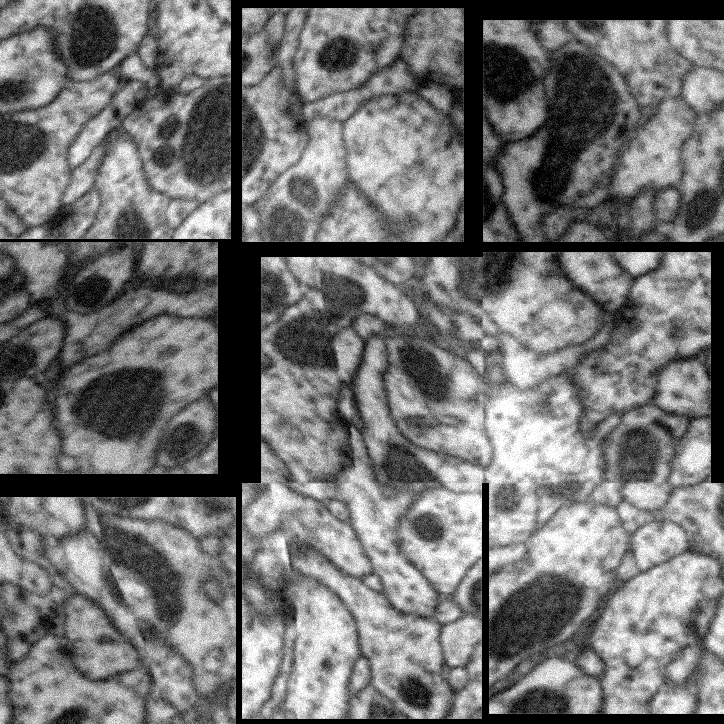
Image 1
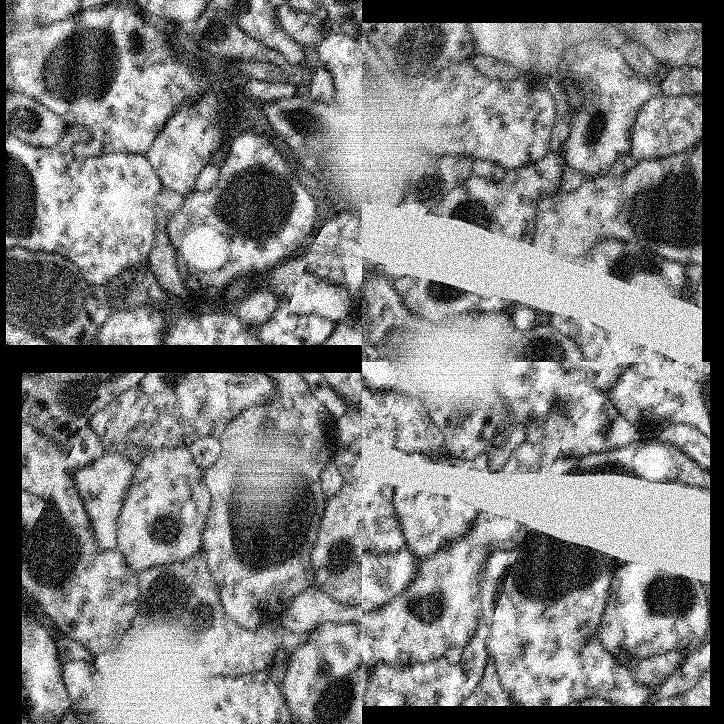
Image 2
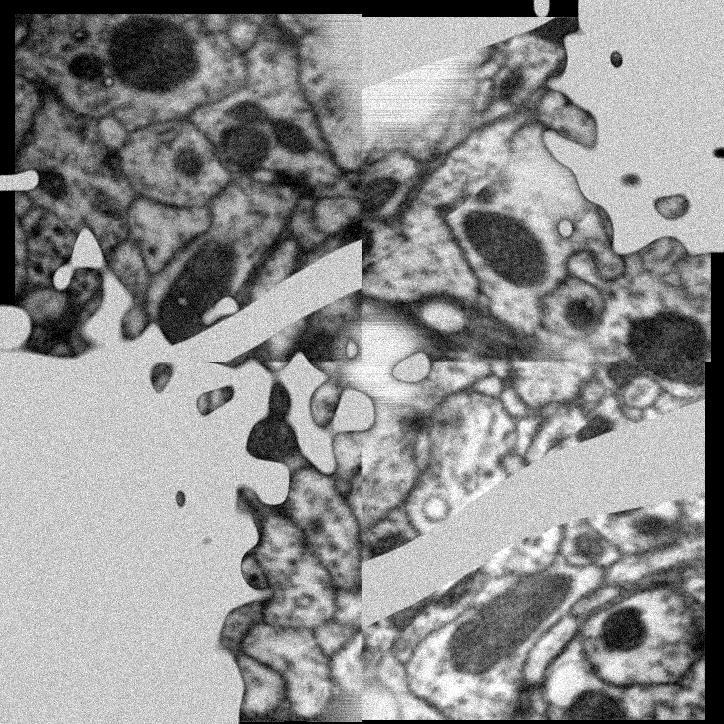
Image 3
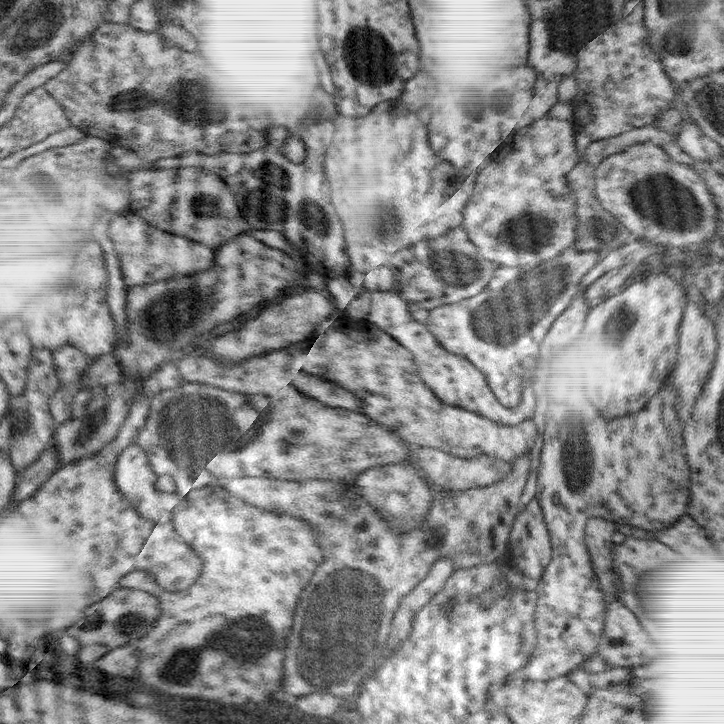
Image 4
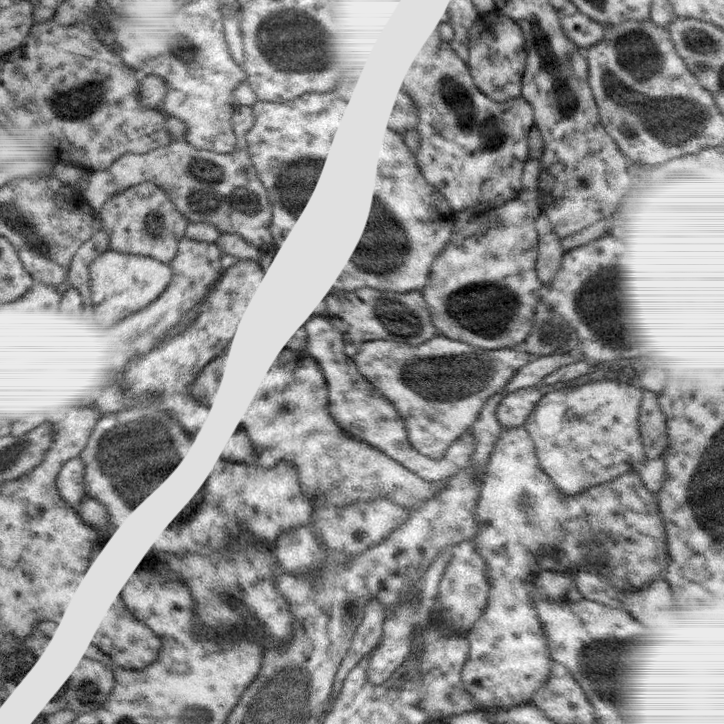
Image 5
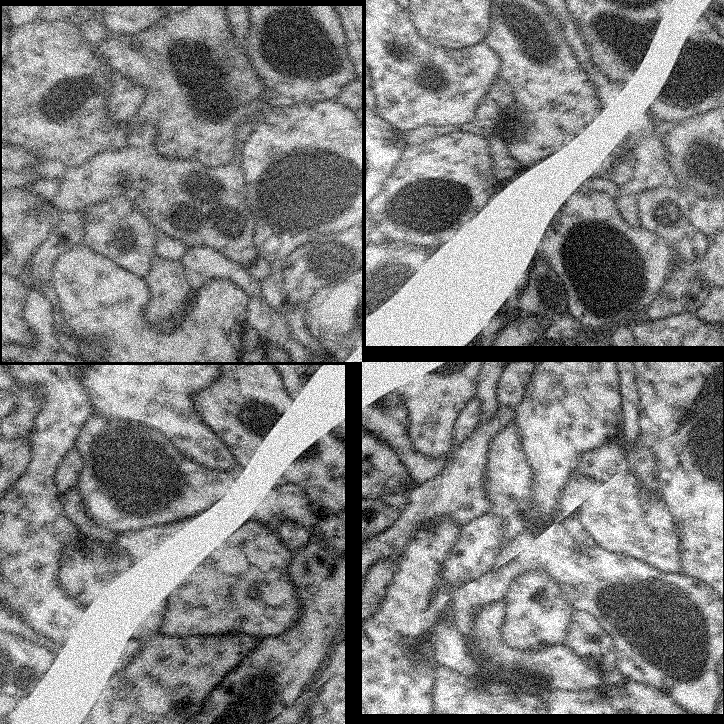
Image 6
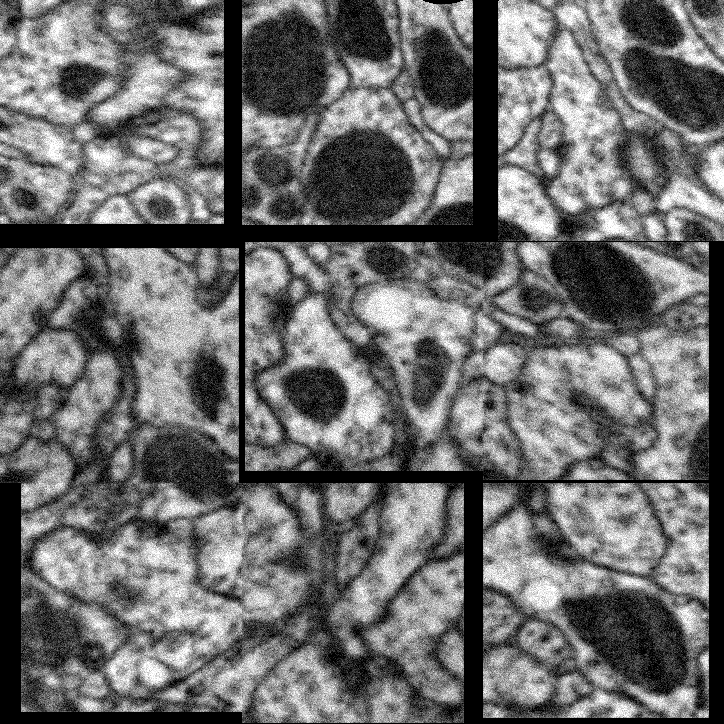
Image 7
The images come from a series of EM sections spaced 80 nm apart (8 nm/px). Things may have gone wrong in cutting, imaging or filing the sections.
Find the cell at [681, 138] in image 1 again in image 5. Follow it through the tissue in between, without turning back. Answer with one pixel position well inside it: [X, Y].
[18, 557]

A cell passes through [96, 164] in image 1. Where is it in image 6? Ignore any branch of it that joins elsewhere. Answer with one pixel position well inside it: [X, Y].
[50, 93]

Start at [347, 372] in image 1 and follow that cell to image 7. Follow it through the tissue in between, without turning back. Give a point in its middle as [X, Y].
[501, 364]

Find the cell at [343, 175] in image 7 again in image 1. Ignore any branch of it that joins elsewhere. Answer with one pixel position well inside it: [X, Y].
[398, 151]

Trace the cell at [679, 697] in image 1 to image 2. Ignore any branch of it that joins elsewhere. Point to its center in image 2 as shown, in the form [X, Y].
[257, 307]

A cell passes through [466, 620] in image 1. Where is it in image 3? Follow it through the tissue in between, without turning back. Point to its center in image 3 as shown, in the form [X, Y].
[642, 392]

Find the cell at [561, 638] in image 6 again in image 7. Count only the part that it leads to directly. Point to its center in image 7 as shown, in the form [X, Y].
[491, 616]

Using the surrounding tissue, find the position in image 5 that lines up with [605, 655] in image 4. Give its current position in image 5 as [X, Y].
[544, 720]

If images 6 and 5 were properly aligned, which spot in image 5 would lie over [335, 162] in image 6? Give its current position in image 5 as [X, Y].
[390, 209]

